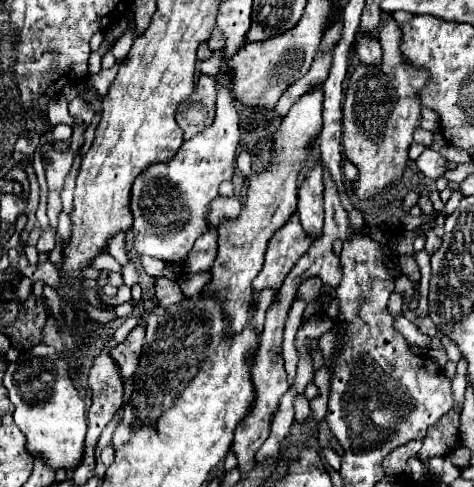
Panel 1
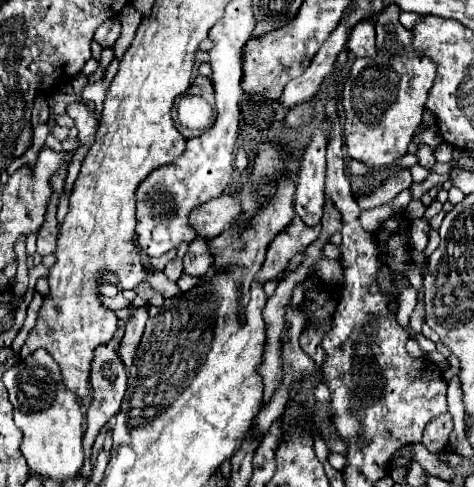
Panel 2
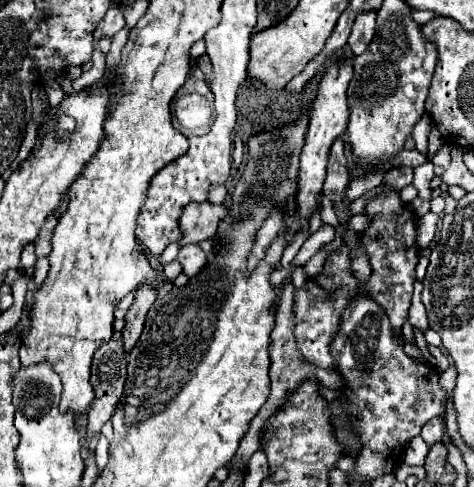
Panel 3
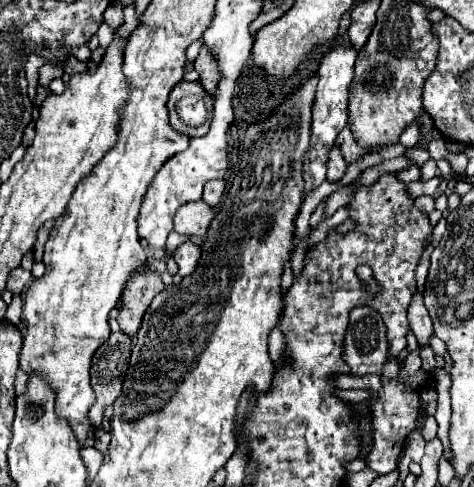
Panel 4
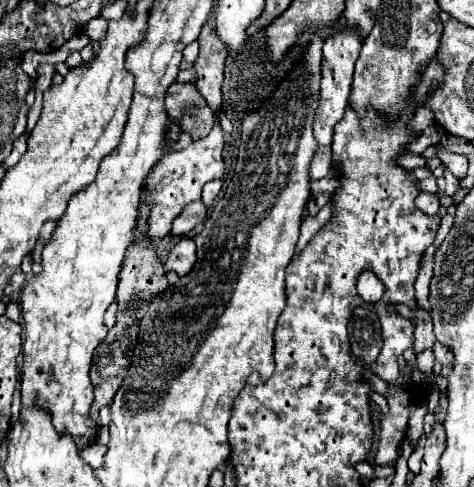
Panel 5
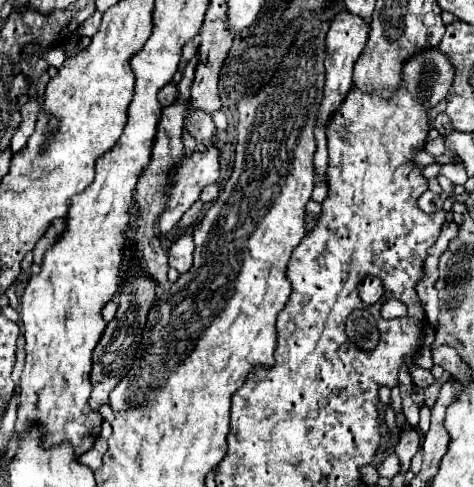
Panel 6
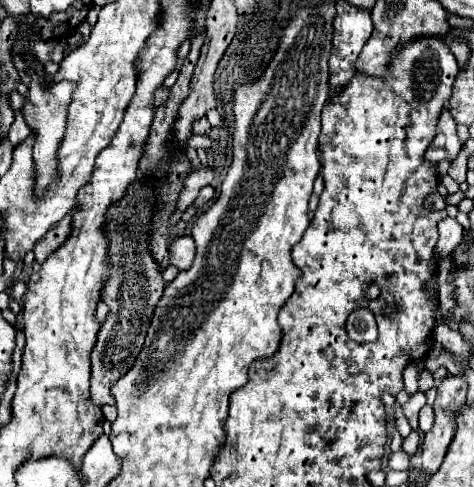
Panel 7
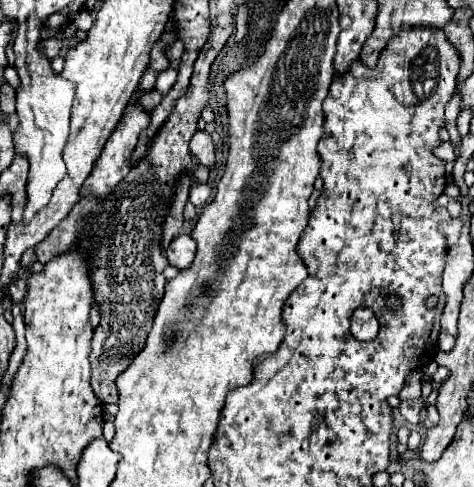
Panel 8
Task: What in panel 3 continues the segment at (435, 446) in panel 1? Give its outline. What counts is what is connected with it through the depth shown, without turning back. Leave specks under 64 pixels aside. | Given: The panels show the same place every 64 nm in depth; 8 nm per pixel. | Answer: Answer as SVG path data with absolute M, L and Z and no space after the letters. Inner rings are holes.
M432 418L432 420L428 420L428 424L424 424L420 436L424 438L426 444L432 444L432 442L436 442L436 440L442 438L442 432L444 432L442 420L440 418Z

